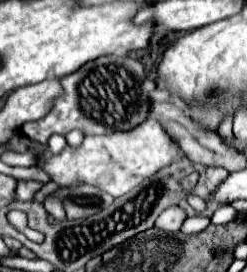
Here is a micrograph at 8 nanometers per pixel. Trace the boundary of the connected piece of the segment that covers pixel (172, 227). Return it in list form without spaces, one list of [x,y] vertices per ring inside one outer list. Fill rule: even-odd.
[[[169,207],[157,217],[155,227],[161,231],[167,231],[167,233],[177,233],[181,229],[181,223],[185,221],[185,217],[187,215],[181,207]]]

